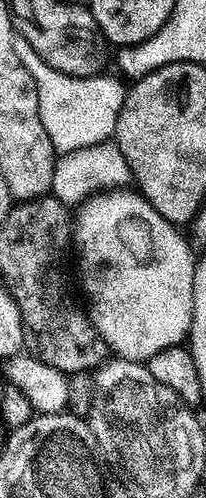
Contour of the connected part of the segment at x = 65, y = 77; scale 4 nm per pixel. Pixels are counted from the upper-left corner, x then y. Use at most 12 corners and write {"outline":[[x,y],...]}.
{"outline":[[16,52],[37,82],[54,152],[113,139],[127,90],[109,73],[51,69]]}

